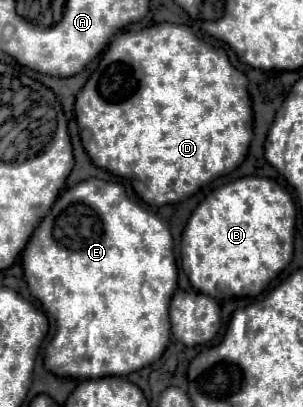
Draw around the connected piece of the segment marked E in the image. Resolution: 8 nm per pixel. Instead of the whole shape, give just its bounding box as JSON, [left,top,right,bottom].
[21,178,176,378]

